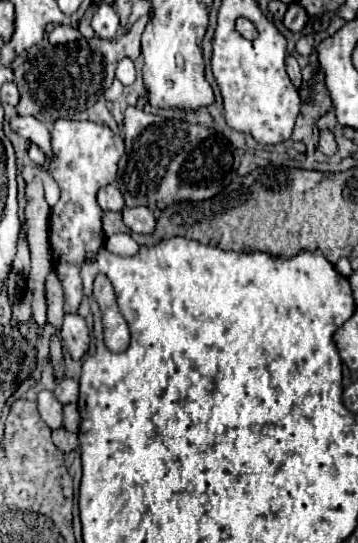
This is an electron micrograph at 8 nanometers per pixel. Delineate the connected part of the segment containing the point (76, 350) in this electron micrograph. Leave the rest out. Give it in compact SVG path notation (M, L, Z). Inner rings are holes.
M66 314L62 326L62 338L64 338L64 348L70 352L70 356L74 360L80 360L88 350L88 342L90 342L86 320L80 314Z

